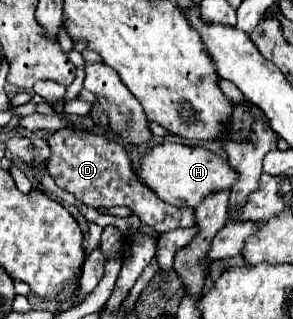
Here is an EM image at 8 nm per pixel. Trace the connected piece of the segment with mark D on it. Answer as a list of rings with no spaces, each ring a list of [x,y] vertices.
[[[64,128],[54,132],[48,138],[50,146],[50,158],[46,160],[48,174],[54,178],[54,182],[76,196],[76,200],[100,208],[100,206],[126,206],[130,208],[142,224],[154,228],[158,234],[170,232],[176,228],[190,228],[194,226],[194,210],[170,206],[162,202],[150,188],[146,188],[132,168],[132,162],[126,154],[126,150],[108,136],[98,136],[90,130],[82,128]]]

